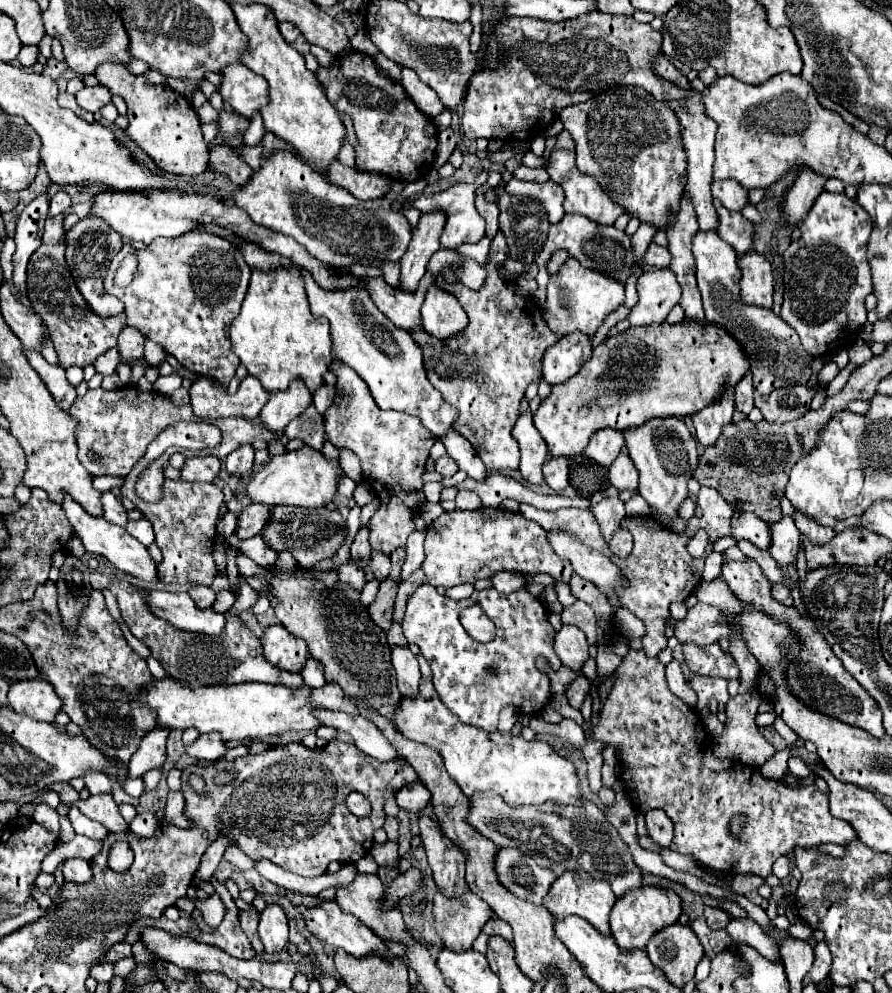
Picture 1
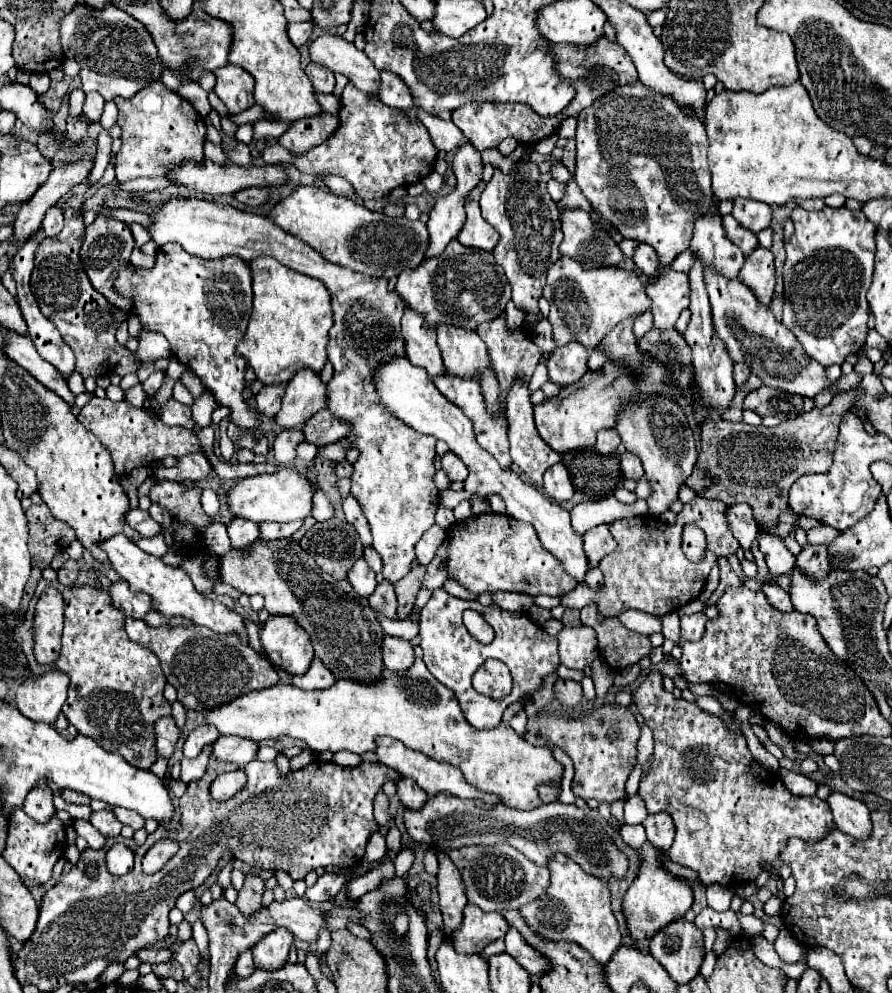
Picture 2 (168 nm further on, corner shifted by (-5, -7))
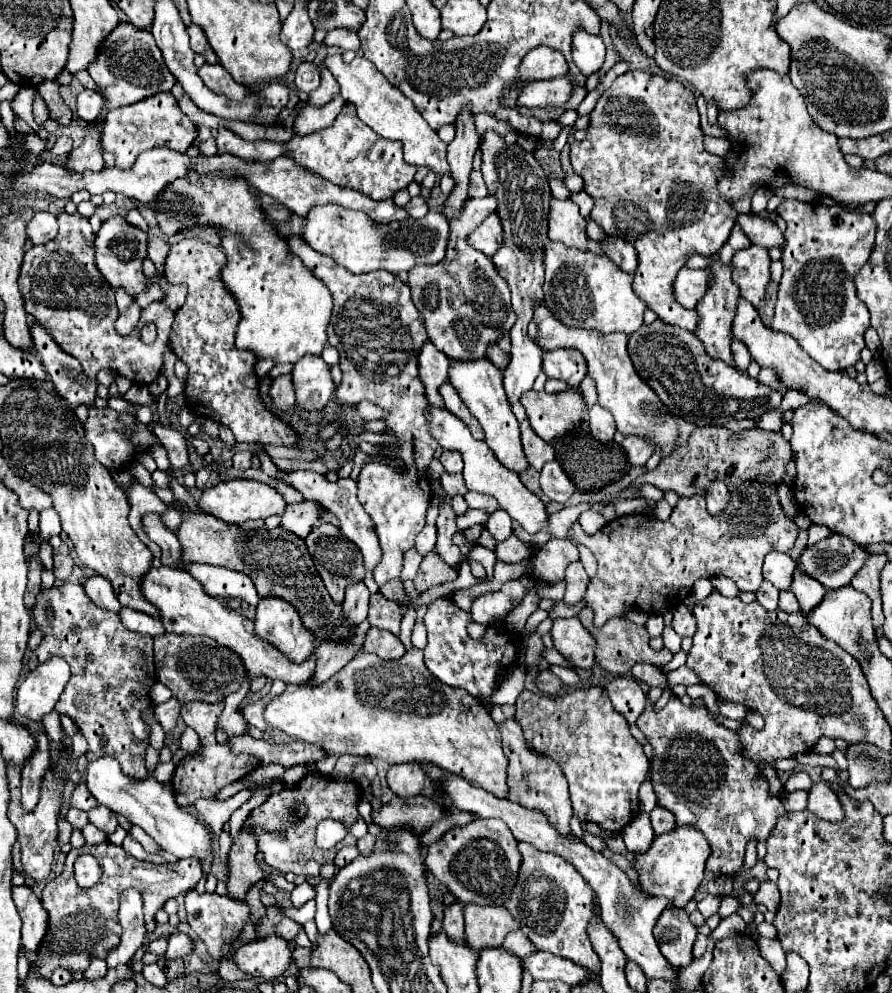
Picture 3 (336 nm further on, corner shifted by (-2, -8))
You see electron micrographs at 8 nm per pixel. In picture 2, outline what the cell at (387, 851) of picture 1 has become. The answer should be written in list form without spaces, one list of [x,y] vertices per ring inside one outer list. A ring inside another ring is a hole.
[[[392,827],[392,829],[388,831],[388,835],[386,835],[386,845],[388,845],[388,849],[394,851],[394,853],[398,853],[398,851],[402,849],[402,843],[400,843],[400,831],[398,831],[396,827]]]

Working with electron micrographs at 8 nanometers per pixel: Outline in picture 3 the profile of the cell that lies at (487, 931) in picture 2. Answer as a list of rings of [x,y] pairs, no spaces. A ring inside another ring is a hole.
[[[465,906],[465,936],[469,948],[499,948],[505,936],[513,930],[519,930],[519,922],[507,912],[505,906]]]

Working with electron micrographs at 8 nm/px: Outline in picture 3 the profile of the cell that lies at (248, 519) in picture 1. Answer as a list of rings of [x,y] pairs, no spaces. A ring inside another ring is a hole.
[[[303,500],[301,504],[289,504],[283,512],[281,526],[289,532],[297,534],[299,538],[305,538],[315,524],[323,518],[325,508],[317,500]]]

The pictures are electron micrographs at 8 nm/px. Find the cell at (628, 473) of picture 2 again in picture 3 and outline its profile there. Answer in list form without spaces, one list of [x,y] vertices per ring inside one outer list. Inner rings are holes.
[[[625,436],[623,448],[627,450],[631,466],[645,466],[649,456],[655,452],[655,446],[641,436]]]

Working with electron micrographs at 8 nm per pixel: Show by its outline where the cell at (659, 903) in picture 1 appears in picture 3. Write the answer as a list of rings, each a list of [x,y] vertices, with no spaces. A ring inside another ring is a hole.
[[[677,826],[675,830],[657,836],[645,854],[635,856],[637,858],[635,870],[641,878],[643,892],[647,892],[649,896],[669,898],[673,908],[685,908],[685,904],[693,898],[703,880],[705,862],[709,854],[711,854],[709,842],[693,826]]]

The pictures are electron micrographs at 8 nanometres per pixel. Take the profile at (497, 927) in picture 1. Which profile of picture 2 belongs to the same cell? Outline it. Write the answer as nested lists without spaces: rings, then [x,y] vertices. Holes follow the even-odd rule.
[[[512,927],[508,929],[504,941],[506,941],[506,953],[510,953],[530,975],[538,975],[542,973],[542,969],[546,969],[546,961],[542,961],[542,957],[538,957],[538,953],[534,953],[534,949],[530,949],[530,945],[522,941],[522,935]]]

